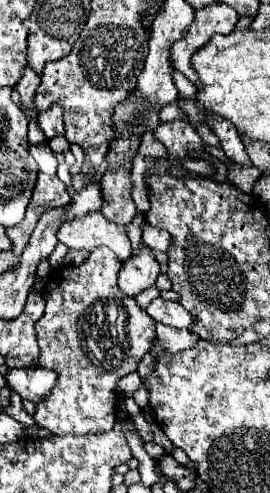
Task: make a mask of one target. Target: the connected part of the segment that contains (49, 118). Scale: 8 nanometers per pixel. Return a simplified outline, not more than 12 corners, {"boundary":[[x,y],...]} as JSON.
{"boundary":[[61,102],[39,112],[47,138],[63,136]]}

